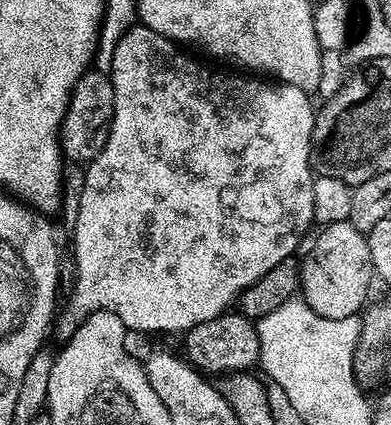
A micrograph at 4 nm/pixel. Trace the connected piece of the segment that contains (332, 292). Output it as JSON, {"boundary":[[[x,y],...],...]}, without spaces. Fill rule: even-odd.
{"boundary":[[[350,220],[333,222],[320,232],[323,233],[316,238],[315,245],[311,248],[311,260],[299,264],[301,299],[318,316],[330,320],[358,317],[368,303],[367,291],[375,276],[373,262],[369,258],[367,237],[358,232]]]}

